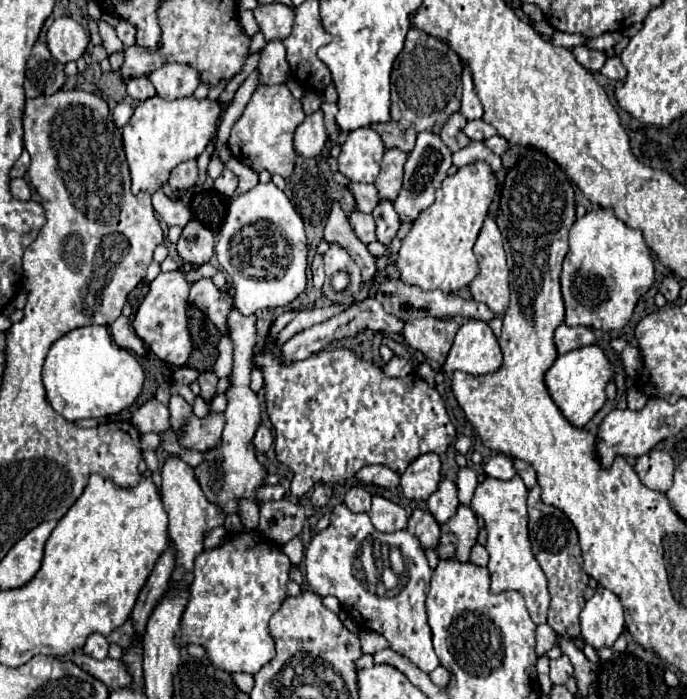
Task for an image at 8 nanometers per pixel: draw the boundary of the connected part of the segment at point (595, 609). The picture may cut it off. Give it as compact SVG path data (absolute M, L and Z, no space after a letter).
M596 586L592 598L580 614L580 624L586 644L594 648L612 646L624 630L624 610L620 598L604 586Z

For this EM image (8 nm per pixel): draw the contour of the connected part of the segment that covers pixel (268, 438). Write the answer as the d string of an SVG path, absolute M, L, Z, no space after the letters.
M258 426L256 434L254 434L254 446L258 452L268 452L268 448L272 446L272 432L266 428L266 426Z

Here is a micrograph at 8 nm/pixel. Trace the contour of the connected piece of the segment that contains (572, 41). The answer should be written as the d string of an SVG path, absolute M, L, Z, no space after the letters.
M554 32L552 34L552 44L556 46L562 46L562 48L576 48L580 44L586 44L590 38L586 38L584 34L568 34L568 32Z

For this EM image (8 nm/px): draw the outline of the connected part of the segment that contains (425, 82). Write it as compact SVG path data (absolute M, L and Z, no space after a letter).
M410 28L404 50L396 60L392 70L392 118L386 124L374 124L376 132L380 132L386 148L400 148L410 152L414 148L416 136L424 130L438 130L444 122L460 110L462 98L462 62L458 54L444 42L418 28Z

